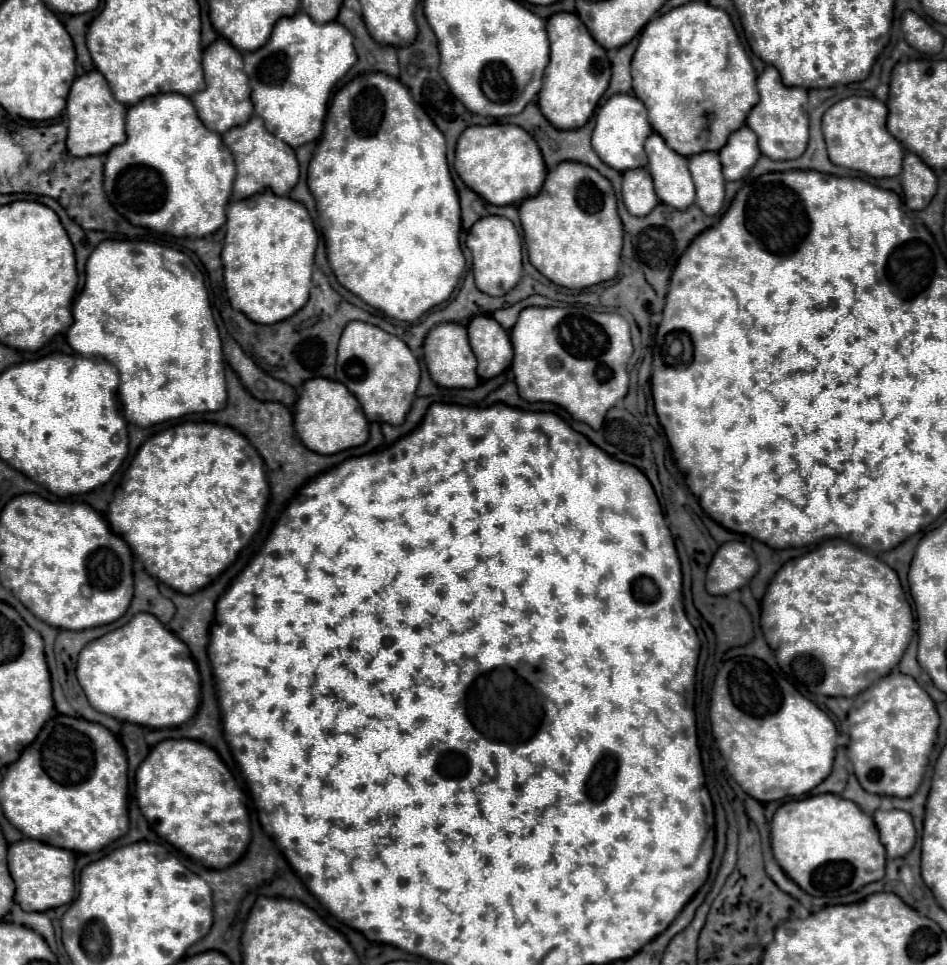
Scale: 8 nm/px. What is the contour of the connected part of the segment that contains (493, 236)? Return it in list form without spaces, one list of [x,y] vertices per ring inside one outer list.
[[[484,217],[472,225],[466,237],[466,247],[472,251],[472,271],[476,277],[476,287],[492,297],[506,295],[522,277],[522,241],[506,217]]]

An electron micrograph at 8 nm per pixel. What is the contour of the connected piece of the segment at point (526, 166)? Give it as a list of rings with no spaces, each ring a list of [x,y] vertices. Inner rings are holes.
[[[502,123],[468,127],[458,139],[454,169],[472,191],[476,191],[486,203],[498,207],[520,205],[524,199],[538,195],[546,179],[546,163],[530,133],[522,131],[518,125]]]

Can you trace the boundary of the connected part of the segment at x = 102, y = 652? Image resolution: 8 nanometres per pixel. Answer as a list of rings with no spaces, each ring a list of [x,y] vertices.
[[[136,613],[124,627],[90,641],[78,655],[76,677],[96,711],[150,729],[186,723],[200,701],[200,675],[188,647],[150,613]]]

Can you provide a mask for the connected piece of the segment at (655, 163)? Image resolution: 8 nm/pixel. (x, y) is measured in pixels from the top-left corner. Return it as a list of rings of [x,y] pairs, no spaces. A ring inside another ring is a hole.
[[[656,133],[646,139],[644,149],[648,155],[648,171],[660,201],[678,211],[690,207],[694,203],[694,183],[690,171],[686,171],[686,157],[666,147],[664,139]]]

